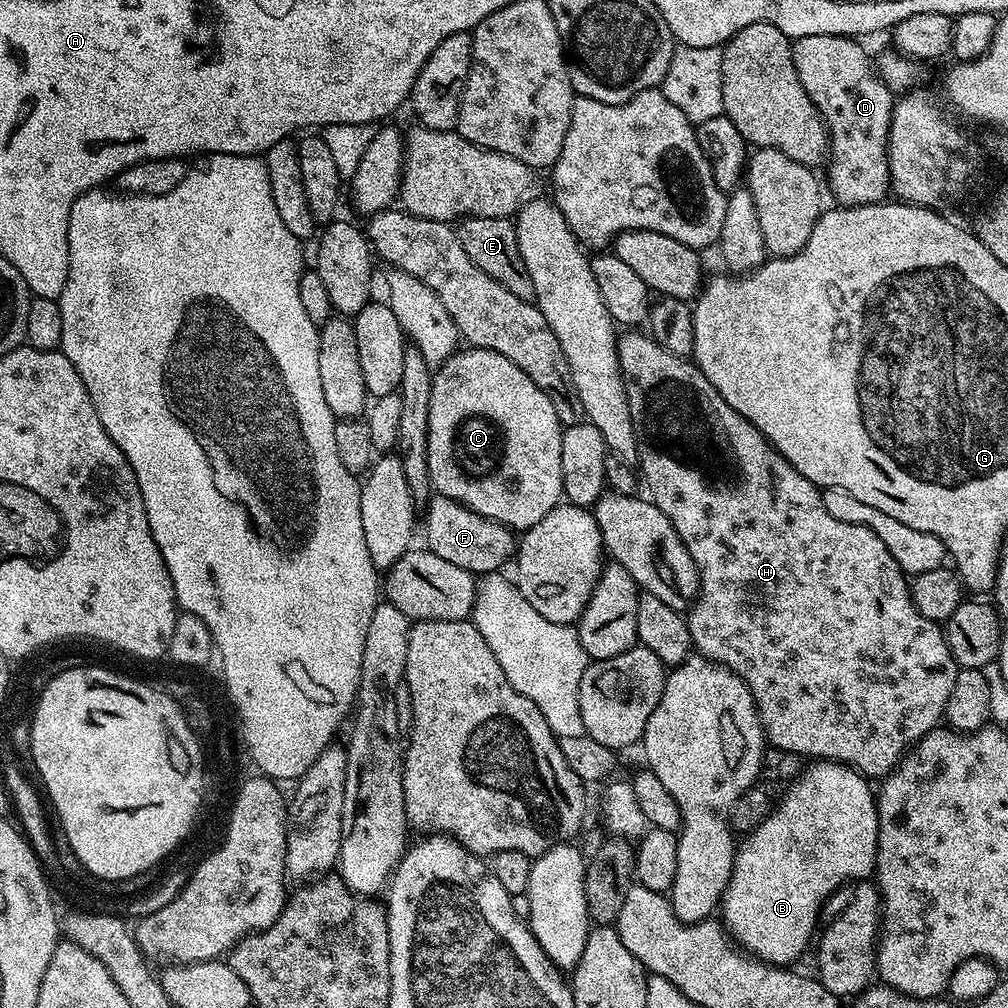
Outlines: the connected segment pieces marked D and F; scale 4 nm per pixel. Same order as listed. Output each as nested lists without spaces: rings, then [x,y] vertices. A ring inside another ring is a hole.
[[[810,34],[809,36],[795,37],[792,46],[792,57],[794,58],[794,66],[798,70],[798,78],[802,82],[802,86],[806,90],[806,94],[810,94],[810,98],[814,102],[814,106],[820,111],[824,118],[824,125],[828,128],[828,142],[830,145],[830,159],[827,161],[828,168],[828,184],[832,187],[832,192],[837,196],[839,203],[844,206],[854,204],[879,204],[889,195],[890,181],[888,178],[888,135],[890,134],[890,122],[892,121],[892,106],[894,103],[894,93],[884,85],[880,78],[880,73],[874,67],[874,60],[868,57],[868,52],[863,48],[859,39],[850,36],[831,36],[830,34]]]
[[[439,494],[433,495],[426,507],[428,513],[422,516],[422,532],[424,528],[428,551],[438,554],[438,558],[446,558],[446,562],[454,562],[454,566],[473,574],[499,573],[503,569],[500,567],[513,559],[518,547],[513,529]]]

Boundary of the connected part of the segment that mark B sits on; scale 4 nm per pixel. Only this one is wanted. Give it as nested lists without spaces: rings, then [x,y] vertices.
[[[817,760],[809,765],[789,783],[793,784],[777,804],[775,801],[768,817],[739,841],[732,877],[728,879],[722,897],[722,923],[727,935],[749,956],[755,956],[765,964],[795,965],[792,963],[807,948],[809,951],[817,935],[816,919],[820,916],[820,907],[843,884],[867,881],[876,871],[880,816],[876,813],[874,788],[868,785],[871,783],[849,764]]]

